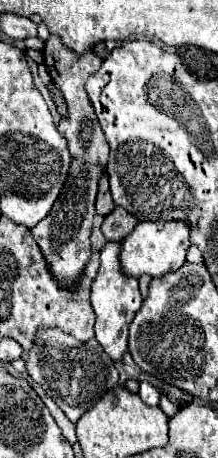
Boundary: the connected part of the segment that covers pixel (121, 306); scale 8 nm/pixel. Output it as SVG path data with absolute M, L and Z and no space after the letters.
M108 241L100 249L100 269L98 269L96 279L92 281L92 293L90 293L90 303L92 303L92 309L96 313L96 325L94 325L96 339L114 361L122 359L122 355L126 353L126 349L128 349L128 327L130 327L136 311L142 305L138 279L122 273L118 253L120 253L120 243L116 243L116 241Z

